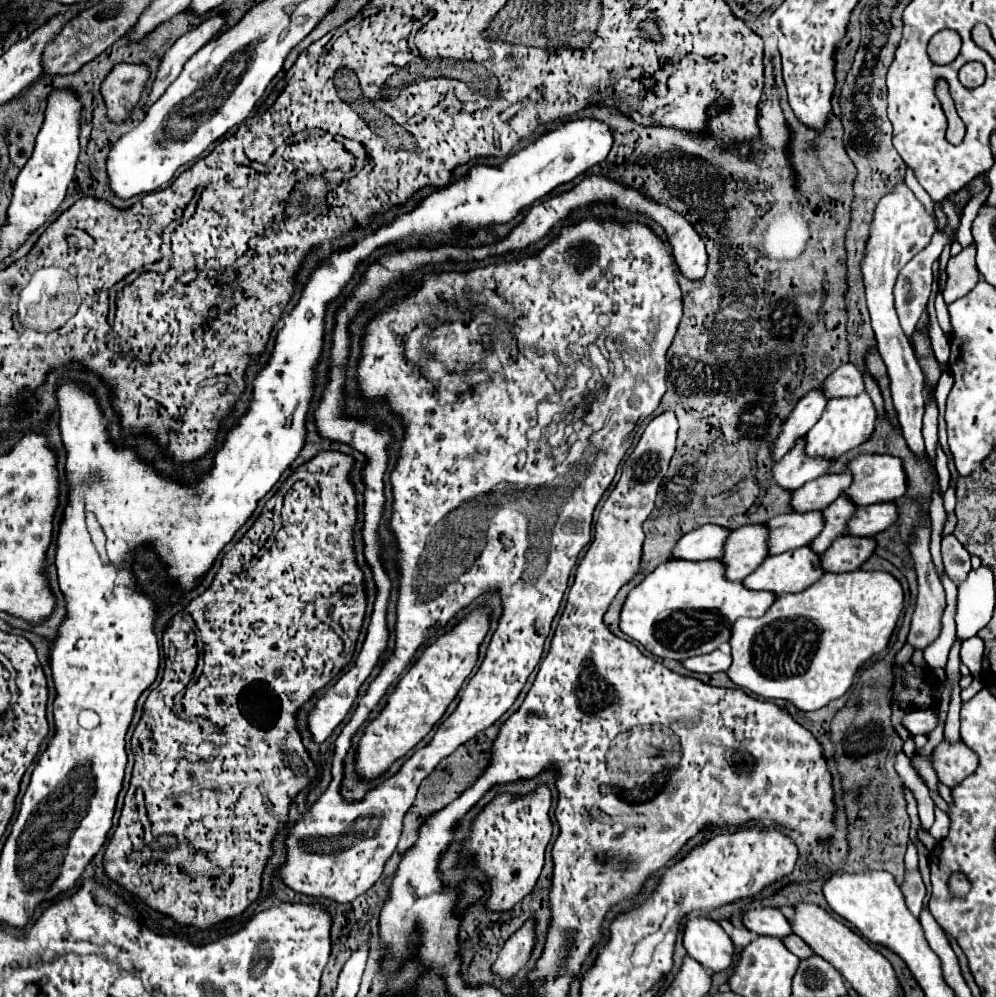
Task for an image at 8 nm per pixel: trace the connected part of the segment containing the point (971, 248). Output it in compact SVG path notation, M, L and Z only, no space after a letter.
M971 242L957 256L949 258L947 282L945 282L945 290L943 290L945 304L951 304L955 300L963 298L979 282L979 270L975 266L975 254L977 254L977 244Z

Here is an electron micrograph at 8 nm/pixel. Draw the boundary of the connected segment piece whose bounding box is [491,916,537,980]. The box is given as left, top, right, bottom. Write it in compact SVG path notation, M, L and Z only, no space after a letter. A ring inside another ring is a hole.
M531 916L517 932L509 936L509 940L503 944L497 960L491 966L491 972L495 976L499 976L501 980L513 980L519 974L519 970L525 968L535 948L535 926L537 920L535 916Z

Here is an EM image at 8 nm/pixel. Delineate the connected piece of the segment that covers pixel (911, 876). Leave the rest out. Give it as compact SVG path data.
M907 872L905 874L903 894L905 894L905 900L909 904L909 910L919 918L919 912L921 912L921 906L923 906L923 898L925 898L925 884L923 884L919 872Z

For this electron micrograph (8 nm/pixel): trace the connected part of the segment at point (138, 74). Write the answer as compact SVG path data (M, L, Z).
M119 62L113 66L113 70L105 76L101 84L101 96L107 106L107 118L113 120L113 124L121 124L129 118L129 112L133 106L137 106L141 92L145 92L145 84L149 80L149 66L147 64L131 64L131 62Z

